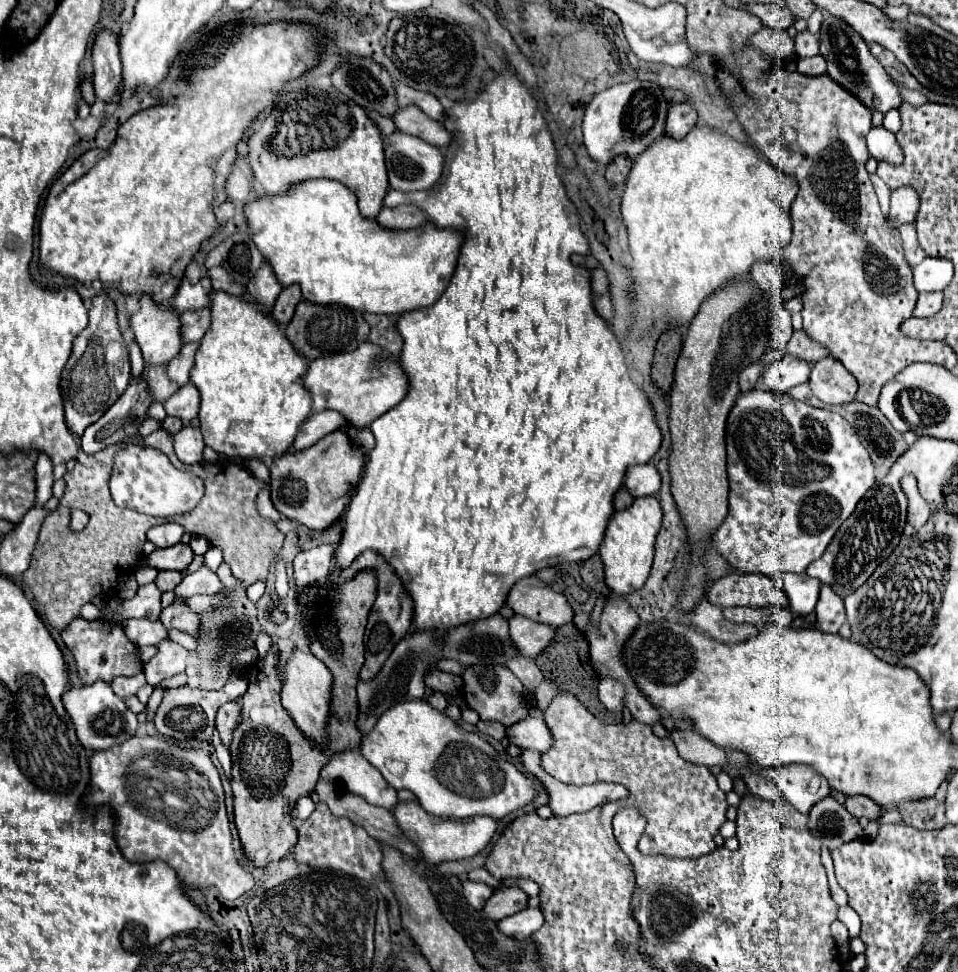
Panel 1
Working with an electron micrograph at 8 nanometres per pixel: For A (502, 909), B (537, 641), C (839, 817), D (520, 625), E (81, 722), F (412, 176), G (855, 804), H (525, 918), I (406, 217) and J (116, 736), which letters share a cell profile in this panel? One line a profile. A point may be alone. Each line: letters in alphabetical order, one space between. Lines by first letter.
A
B D
C
E J
F
G
H
I

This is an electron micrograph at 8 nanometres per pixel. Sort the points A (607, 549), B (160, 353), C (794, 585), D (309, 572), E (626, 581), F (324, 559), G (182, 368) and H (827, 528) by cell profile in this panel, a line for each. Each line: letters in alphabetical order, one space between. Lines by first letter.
A E
B
C
D F
G
H

